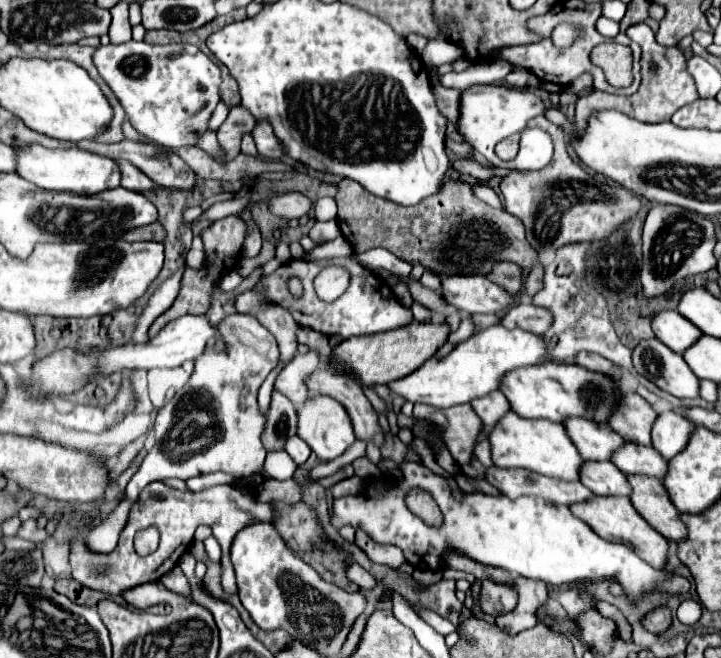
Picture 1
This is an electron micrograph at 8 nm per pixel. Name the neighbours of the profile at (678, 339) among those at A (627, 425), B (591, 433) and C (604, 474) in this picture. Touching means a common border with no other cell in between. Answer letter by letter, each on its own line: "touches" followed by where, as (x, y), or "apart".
A: apart
B: apart
C: apart

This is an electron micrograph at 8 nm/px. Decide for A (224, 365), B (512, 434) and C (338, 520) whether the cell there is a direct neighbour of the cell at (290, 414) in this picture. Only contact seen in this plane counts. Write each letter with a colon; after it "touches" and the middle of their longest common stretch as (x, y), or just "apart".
A: touches (261, 435)
B: apart
C: apart

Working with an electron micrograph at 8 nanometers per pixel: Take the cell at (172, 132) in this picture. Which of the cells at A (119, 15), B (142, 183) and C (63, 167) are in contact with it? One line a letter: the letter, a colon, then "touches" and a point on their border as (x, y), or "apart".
A: touches (121, 43)
B: apart
C: apart

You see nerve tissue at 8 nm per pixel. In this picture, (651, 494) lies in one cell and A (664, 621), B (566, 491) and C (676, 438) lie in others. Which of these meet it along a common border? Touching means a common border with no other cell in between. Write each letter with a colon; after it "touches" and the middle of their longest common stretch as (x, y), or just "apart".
A: apart
B: apart
C: apart

